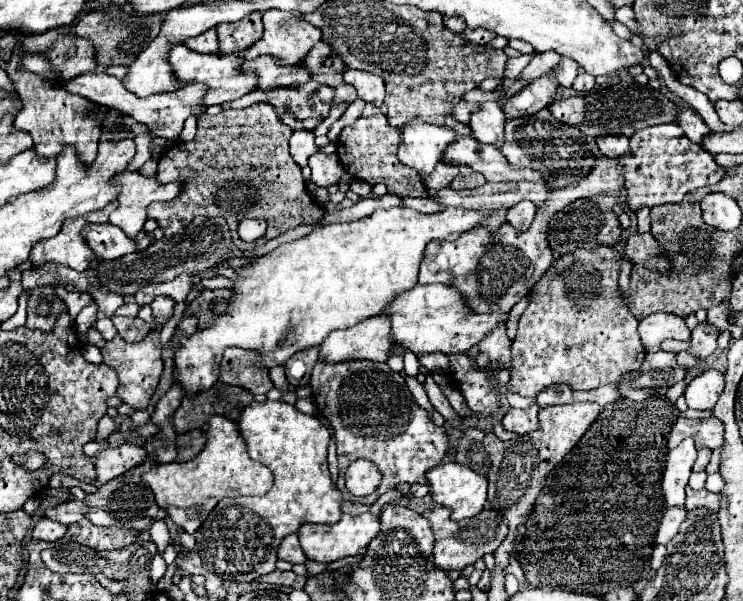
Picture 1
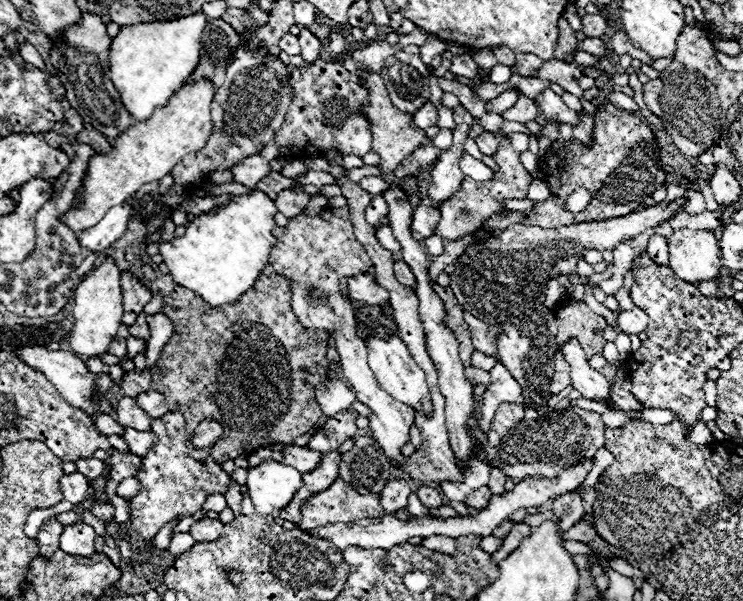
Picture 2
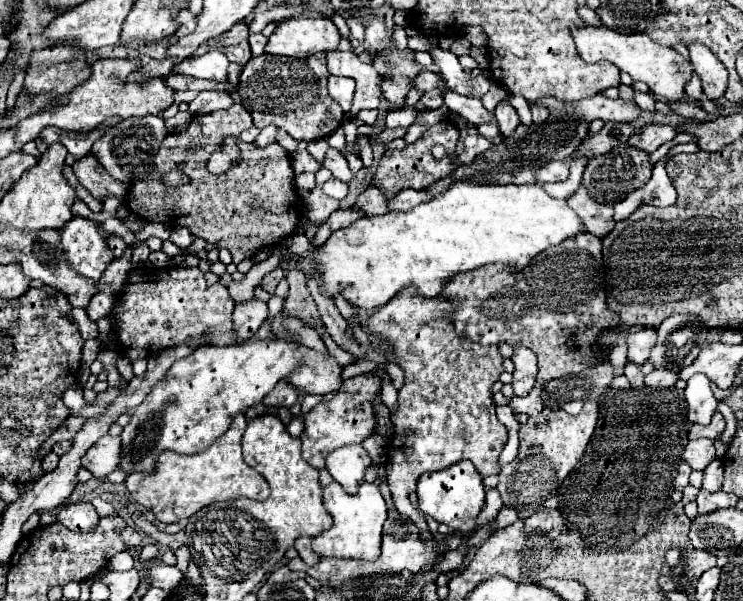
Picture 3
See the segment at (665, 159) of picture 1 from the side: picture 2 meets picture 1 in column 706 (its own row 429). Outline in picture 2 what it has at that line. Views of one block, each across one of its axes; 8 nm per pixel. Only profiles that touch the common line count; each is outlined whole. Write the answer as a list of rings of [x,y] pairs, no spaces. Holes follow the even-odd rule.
[[[164,414],[164,418],[158,418],[152,422],[152,432],[158,436],[158,444],[148,452],[148,456],[142,460],[142,468],[138,472],[138,480],[142,484],[140,492],[130,500],[132,502],[132,514],[130,514],[130,528],[134,534],[138,534],[138,540],[152,538],[156,532],[170,522],[176,516],[194,516],[202,510],[202,504],[212,494],[226,496],[230,488],[230,474],[224,472],[212,458],[206,458],[206,462],[196,462],[192,456],[188,456],[188,434],[184,426],[182,414]]]

